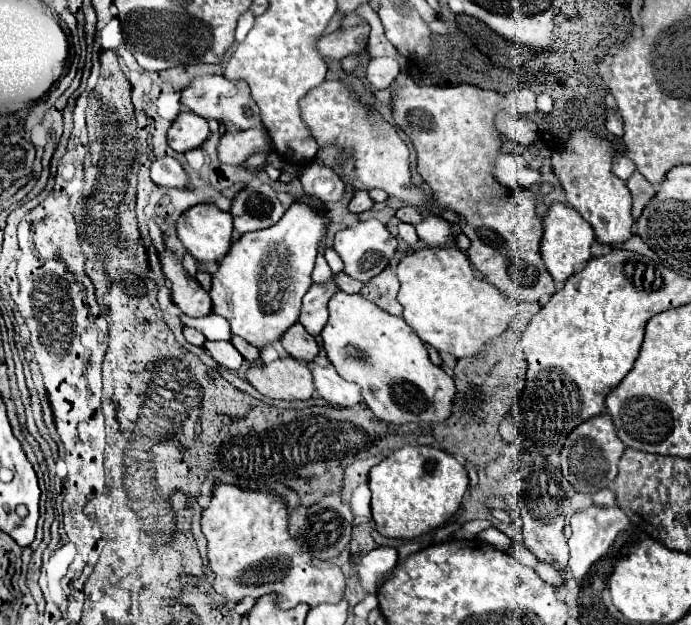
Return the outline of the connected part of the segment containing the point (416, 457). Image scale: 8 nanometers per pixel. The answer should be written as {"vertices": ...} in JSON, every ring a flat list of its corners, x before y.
{"vertices":[[403,445,371,469,369,487,375,529,385,537,411,541,441,527,457,513,469,489,469,477,465,465,443,449]]}

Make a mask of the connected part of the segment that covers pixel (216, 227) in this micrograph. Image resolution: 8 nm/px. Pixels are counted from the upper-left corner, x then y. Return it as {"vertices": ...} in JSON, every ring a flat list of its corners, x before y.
{"vertices":[[195,205,179,217,177,233,195,261,217,263,231,247,233,219,215,205]]}

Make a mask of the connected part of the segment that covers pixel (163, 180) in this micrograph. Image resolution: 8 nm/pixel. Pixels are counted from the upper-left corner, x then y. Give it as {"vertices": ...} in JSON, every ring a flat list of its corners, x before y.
{"vertices":[[161,157,151,165,151,179,163,189,189,189,189,177,173,157]]}

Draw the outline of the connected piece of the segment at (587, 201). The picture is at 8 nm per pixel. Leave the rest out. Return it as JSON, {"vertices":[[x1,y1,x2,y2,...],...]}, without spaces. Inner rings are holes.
{"vertices":[[591,129,575,131,559,153,551,155,553,173,565,189,567,203,575,207,585,221,591,223,597,241,601,243,623,243,631,237,631,193,625,181,615,177,611,171,615,145]]}

